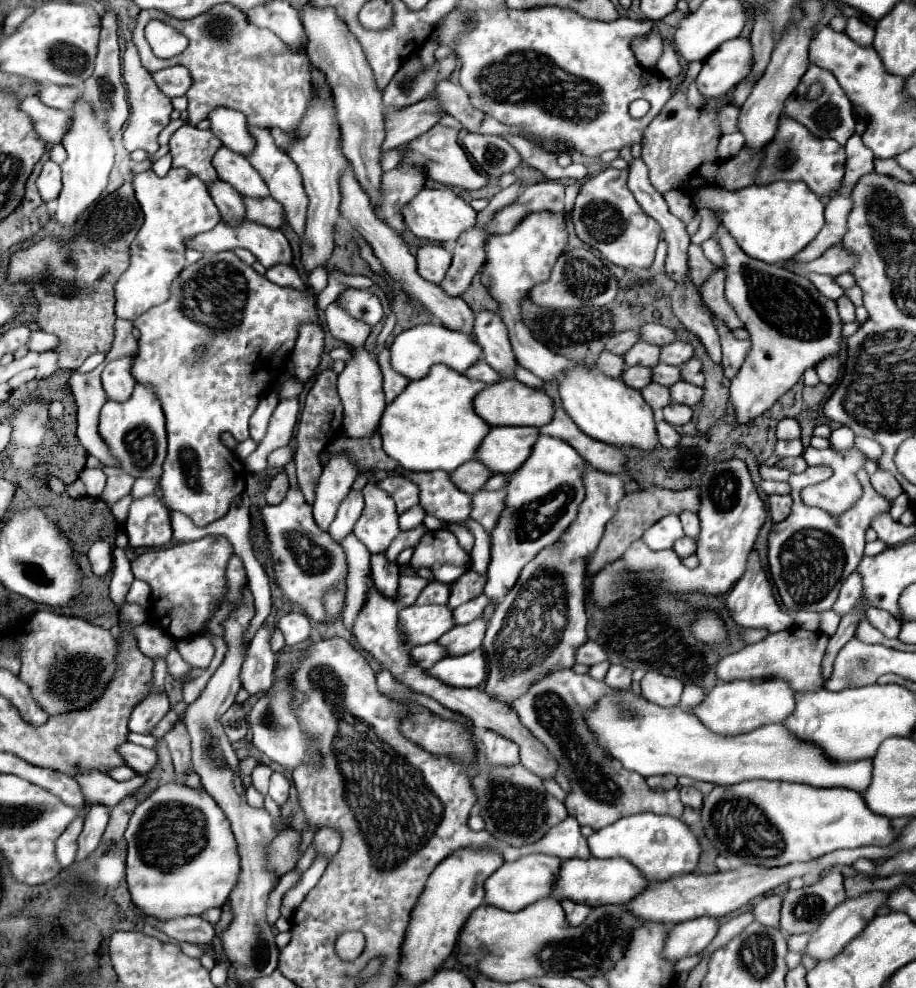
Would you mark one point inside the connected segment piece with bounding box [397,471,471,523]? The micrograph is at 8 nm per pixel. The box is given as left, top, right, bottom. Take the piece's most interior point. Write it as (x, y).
(439, 496)

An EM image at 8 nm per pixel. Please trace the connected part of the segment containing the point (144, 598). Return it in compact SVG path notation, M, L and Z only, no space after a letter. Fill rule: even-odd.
M133 581L127 597L125 597L125 603L135 603L135 605L141 605L141 607L149 607L151 603L151 595L149 595L149 585L147 583L141 583L141 581Z

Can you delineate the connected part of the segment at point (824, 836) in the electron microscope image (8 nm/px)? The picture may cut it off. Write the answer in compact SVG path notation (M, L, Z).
M743 781L727 787L717 785L703 801L701 821L707 839L719 853L725 853L733 865L745 863L783 867L791 863L807 863L837 849L857 849L867 845L889 847L899 835L899 831L891 825L891 819L869 811L857 791L849 791L845 787L813 787L807 783L789 781Z

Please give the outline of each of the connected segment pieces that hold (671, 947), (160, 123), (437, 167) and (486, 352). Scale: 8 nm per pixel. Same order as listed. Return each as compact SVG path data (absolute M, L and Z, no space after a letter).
M699 917L673 925L663 951L665 959L679 961L683 957L701 953L717 935L719 927L721 927L721 919L717 917Z
M127 41L125 43L125 53L123 53L123 79L127 83L127 101L129 101L129 119L127 127L123 131L123 145L129 152L144 150L147 154L154 154L160 147L158 136L163 127L171 121L171 99L165 97L165 93L157 87L153 75L141 65L137 47Z
M437 123L425 135L413 139L407 147L409 147L409 151L405 153L403 161L411 161L415 165L423 165L427 169L427 177L431 177L437 183L443 183L443 185L449 185L449 187L461 187L461 189L469 189L469 191L483 189L489 183L485 175L481 175L479 171L473 169L467 153L459 145L455 129L449 129L449 127L443 127L443 125Z
M485 311L475 313L473 333L483 349L483 357L487 357L487 363L501 375L501 379L515 379L517 359L513 357L509 333L501 317Z

